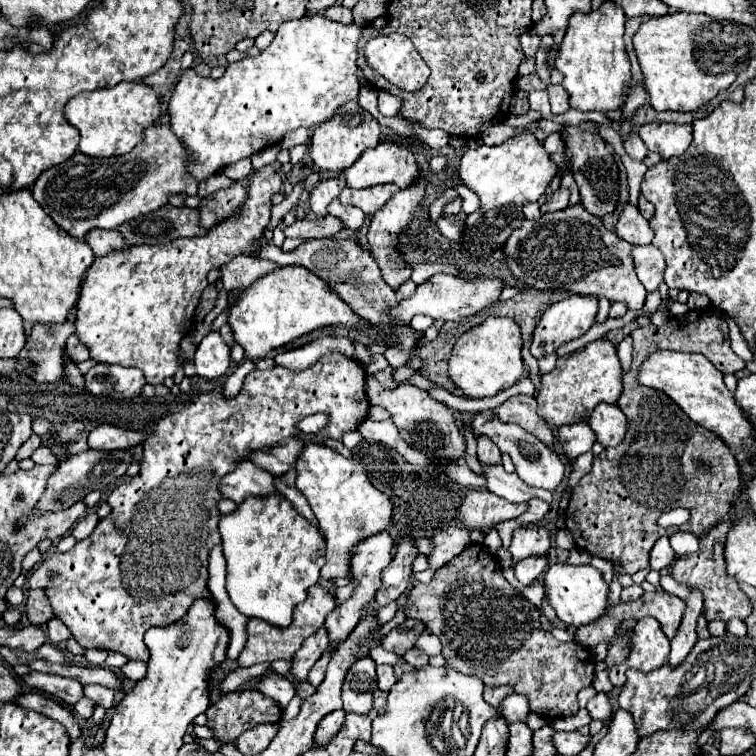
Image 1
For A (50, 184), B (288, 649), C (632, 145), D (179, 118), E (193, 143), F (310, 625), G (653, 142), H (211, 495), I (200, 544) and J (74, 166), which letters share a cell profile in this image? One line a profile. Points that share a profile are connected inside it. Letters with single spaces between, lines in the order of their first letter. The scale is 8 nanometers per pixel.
A J
B F
C
D E
G
H I

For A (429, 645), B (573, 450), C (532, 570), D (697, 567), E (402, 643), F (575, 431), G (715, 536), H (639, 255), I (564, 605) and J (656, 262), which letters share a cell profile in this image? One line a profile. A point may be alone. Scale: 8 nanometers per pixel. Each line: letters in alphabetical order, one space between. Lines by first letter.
A
B F
C
D G
E
H J
I

